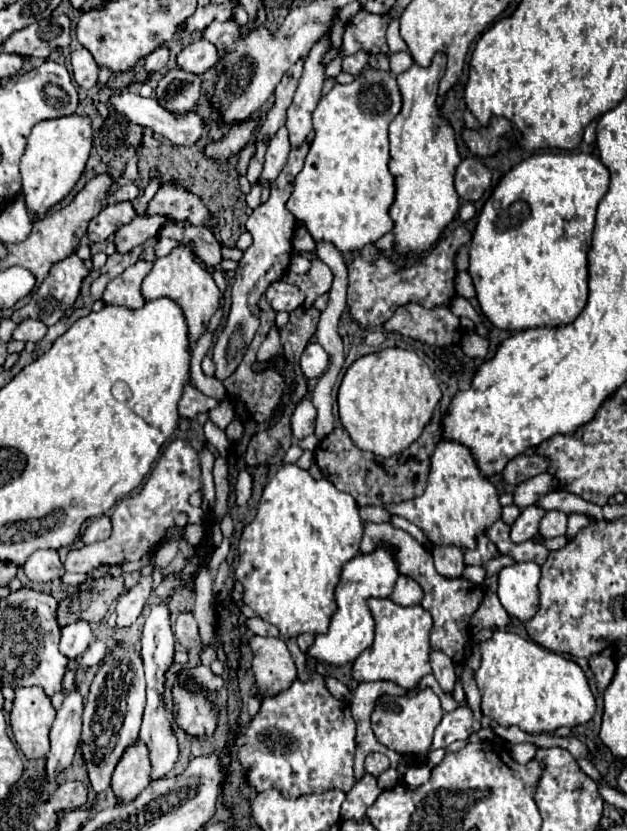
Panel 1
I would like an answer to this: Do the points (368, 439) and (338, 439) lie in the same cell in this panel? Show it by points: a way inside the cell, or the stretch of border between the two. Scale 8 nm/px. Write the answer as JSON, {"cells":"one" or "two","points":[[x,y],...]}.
{"cells":"two","points":[[341,424],[349,433],[351,440],[357,445],[357,448],[389,458]]}

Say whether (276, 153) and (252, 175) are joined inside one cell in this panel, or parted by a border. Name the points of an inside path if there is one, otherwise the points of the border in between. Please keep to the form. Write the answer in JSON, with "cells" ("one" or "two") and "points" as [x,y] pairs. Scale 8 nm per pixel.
{"cells":"two","points":[[259,182],[264,168],[264,157],[267,151],[268,143]]}

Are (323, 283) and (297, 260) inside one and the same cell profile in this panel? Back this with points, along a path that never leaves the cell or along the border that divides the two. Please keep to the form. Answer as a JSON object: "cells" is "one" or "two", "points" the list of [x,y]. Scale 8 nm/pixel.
{"cells":"two","points":[[288,271],[294,272],[298,275],[307,274],[307,272],[309,272],[309,270],[311,269],[312,261]]}

